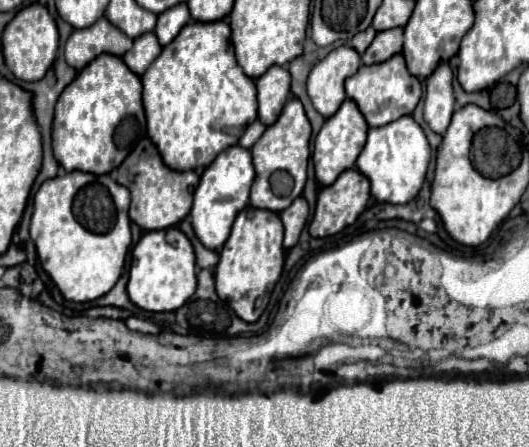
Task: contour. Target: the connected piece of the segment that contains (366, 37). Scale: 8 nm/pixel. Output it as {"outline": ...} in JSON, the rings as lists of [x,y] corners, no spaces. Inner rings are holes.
{"outline":[[[370,26],[370,28],[366,28],[364,32],[358,32],[358,34],[350,40],[350,44],[352,44],[360,54],[364,54],[366,48],[370,46],[370,42],[374,40],[374,36],[376,36],[376,30]]]}

